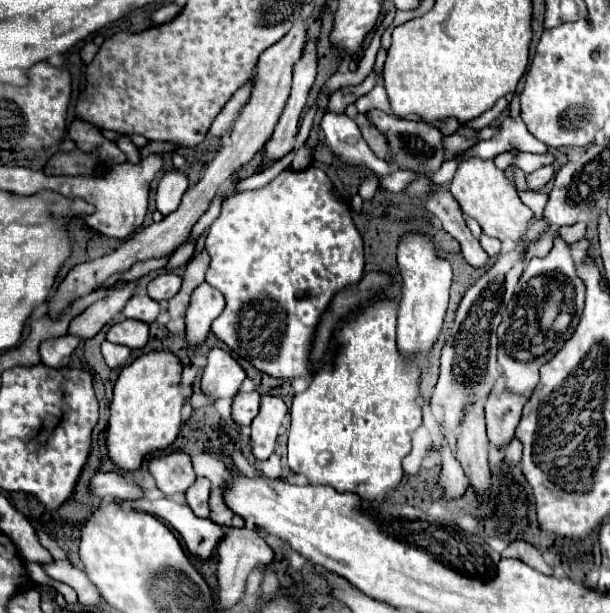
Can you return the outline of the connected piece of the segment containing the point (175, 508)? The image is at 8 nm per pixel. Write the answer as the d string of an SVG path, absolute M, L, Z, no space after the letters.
M169 497L157 499L157 501L147 501L147 499L135 499L135 501L125 501L121 503L129 509L145 511L161 519L163 523L171 525L187 545L187 549L197 555L199 559L211 557L217 541L223 537L223 527L211 519L197 517L189 505L177 503Z

